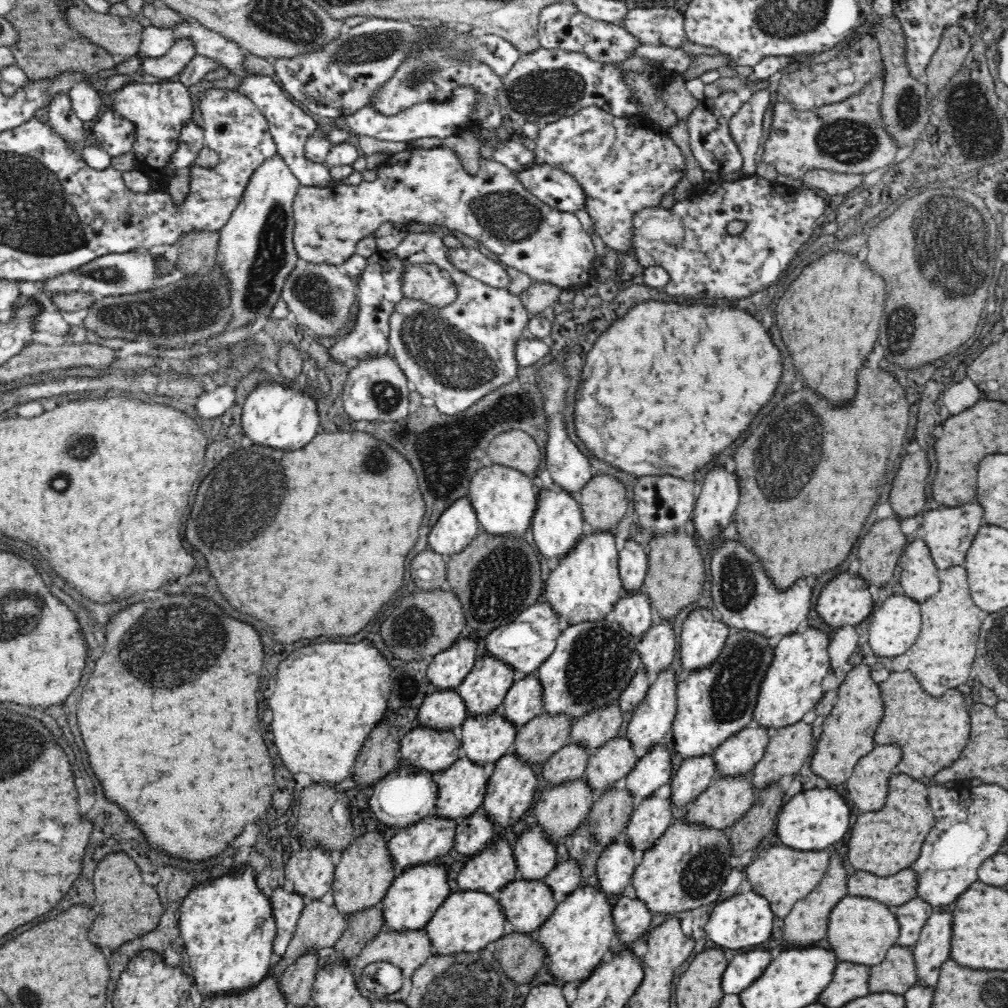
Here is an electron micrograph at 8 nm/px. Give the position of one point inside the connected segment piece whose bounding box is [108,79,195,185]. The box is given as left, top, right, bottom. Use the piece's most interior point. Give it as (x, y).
(158, 111)

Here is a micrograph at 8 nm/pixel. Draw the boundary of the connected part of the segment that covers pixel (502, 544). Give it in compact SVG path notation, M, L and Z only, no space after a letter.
M480 531L479 536L463 552L446 557L447 581L450 583L452 593L458 597L458 601L460 601L462 605L465 621L467 622L468 626L470 626L470 628L473 628L474 632L476 630L494 630L499 626L510 624L510 622L516 619L523 610L530 608L532 604L536 604L538 598L540 598L540 595L542 594L543 581L542 574L540 573L540 560L538 560L539 552L536 552L538 547L536 547L534 541L532 541L532 544L530 544L530 542L526 542L526 540L531 540L530 536L522 536L522 538L518 540L516 537L508 537L506 535L492 536L488 535L488 533L484 531Z

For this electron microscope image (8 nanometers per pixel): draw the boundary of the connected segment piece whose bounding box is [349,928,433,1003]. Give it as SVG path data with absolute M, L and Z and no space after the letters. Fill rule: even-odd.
M422 928L422 930L406 930L406 932L390 932L389 930L382 930L380 934L376 934L370 942L366 943L366 946L362 948L361 953L356 956L356 958L349 961L350 972L356 981L356 987L360 992L360 995L370 1000L371 1003L382 1000L406 1003L412 986L412 974L414 974L414 972L418 970L418 966L422 966L422 964L426 962L426 959L430 958L432 954L433 946L431 945L430 939L424 928ZM373 962L390 962L394 964L394 966L400 968L400 971L402 971L402 988L400 988L398 992L394 992L394 994L389 994L384 997L381 994L374 994L374 992L370 992L370 990L362 986L362 980L360 980L362 970L364 970L365 966L368 966Z

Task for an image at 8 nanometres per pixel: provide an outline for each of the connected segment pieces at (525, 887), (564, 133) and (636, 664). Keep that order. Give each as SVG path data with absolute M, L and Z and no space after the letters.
M520 878L510 882L496 897L513 932L534 934L556 910L558 902L543 879Z
M596 106L578 110L572 117L560 118L539 130L535 140L535 160L545 162L571 174L586 193L586 206L597 234L611 253L621 251L623 255L632 249L632 220L638 210L660 206L664 194L673 192L686 174L686 160L682 150L665 128L648 116L617 118Z
M611 617L566 626L557 638L555 652L537 673L545 712L565 714L573 724L590 710L617 702L636 672L643 668L637 644L638 638L626 632Z

